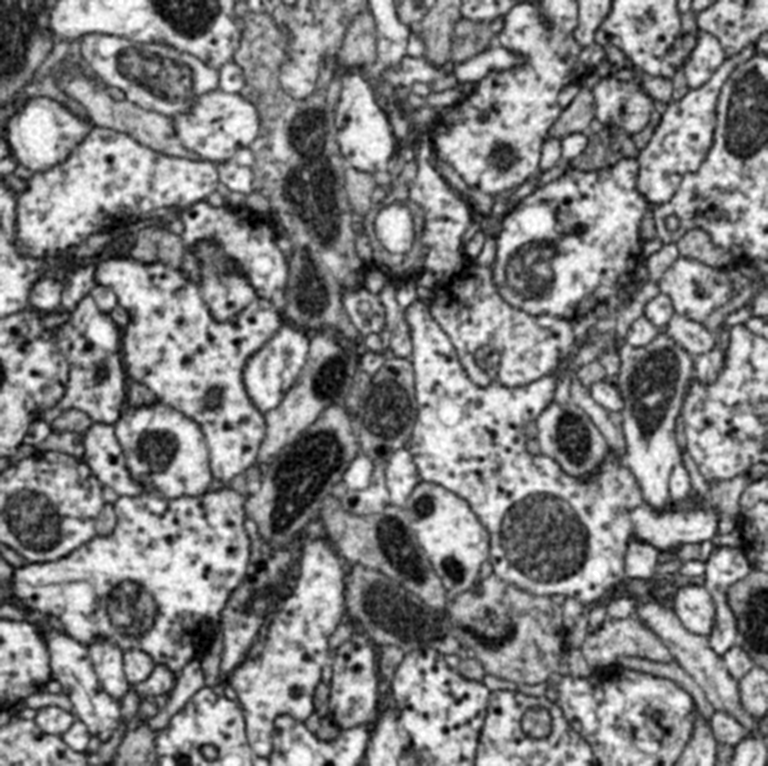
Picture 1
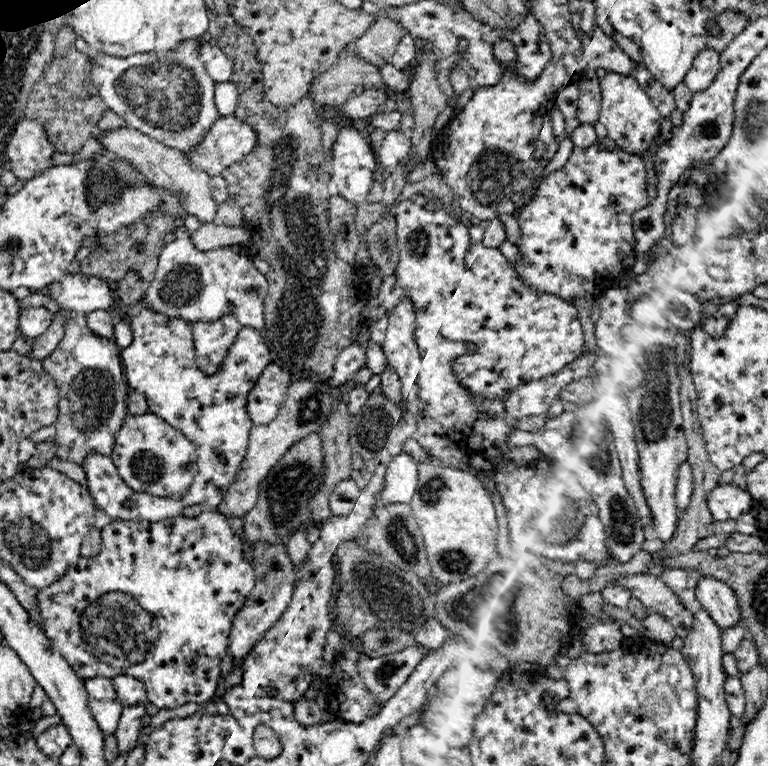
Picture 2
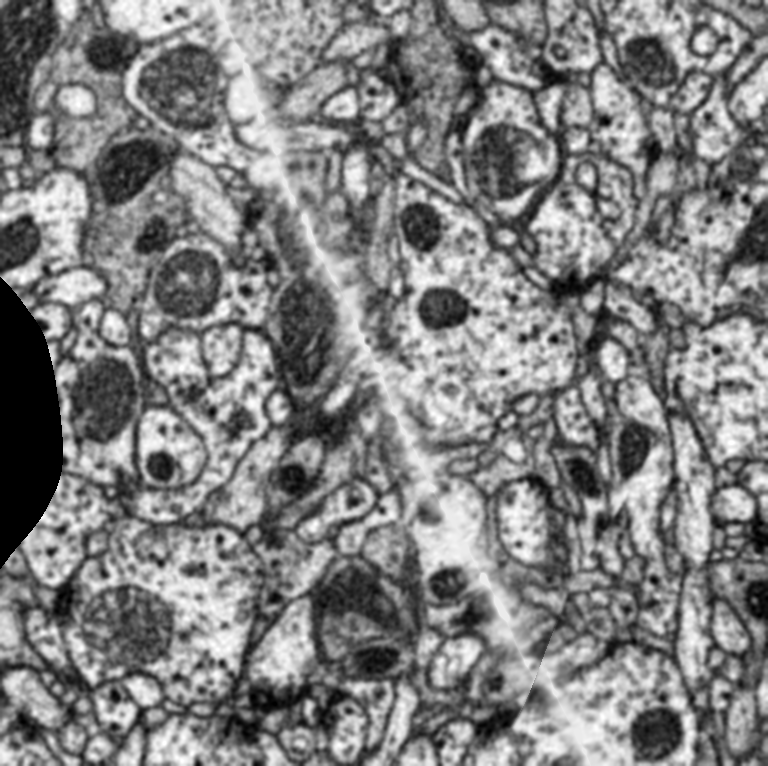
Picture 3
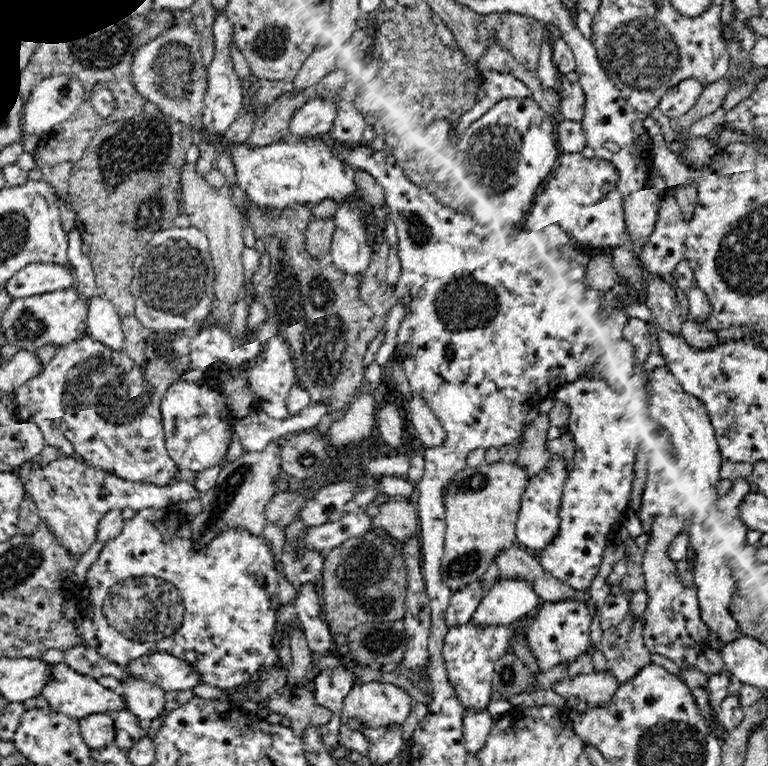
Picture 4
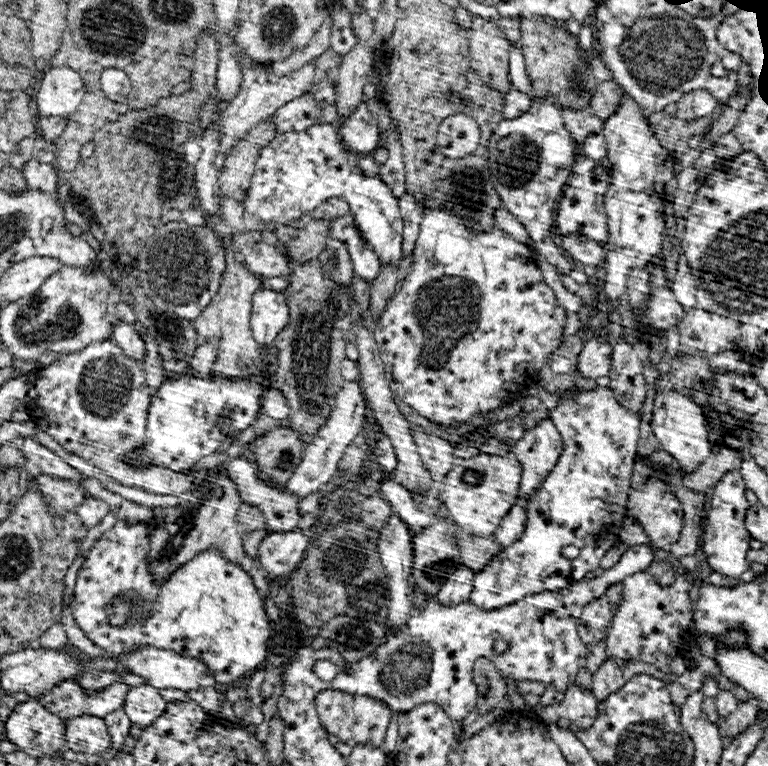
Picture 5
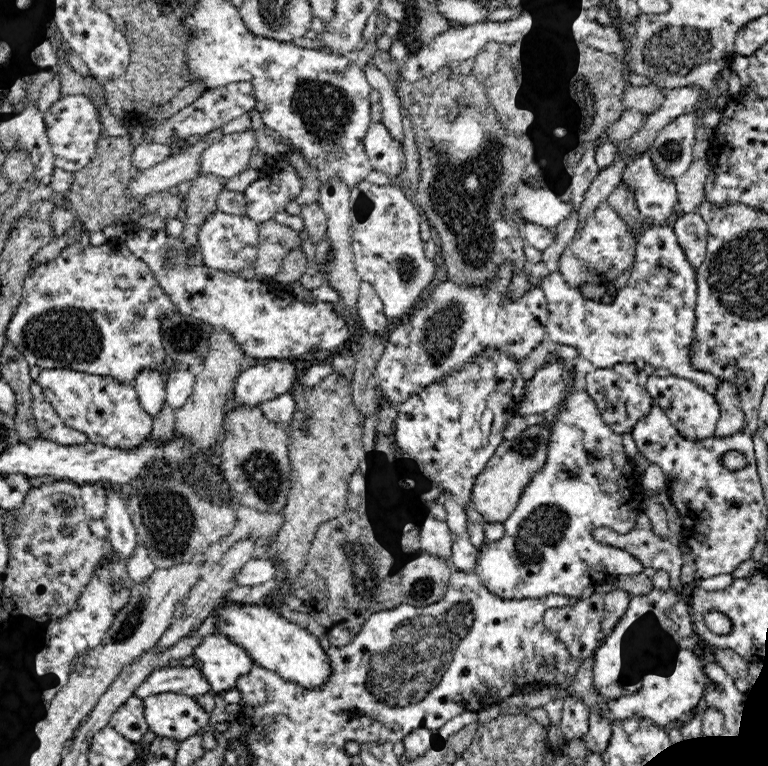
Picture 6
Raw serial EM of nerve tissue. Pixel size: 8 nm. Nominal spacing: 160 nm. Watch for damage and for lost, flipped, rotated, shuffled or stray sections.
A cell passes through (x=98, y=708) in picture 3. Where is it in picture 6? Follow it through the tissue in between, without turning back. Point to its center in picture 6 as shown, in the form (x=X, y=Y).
(x=179, y=716)

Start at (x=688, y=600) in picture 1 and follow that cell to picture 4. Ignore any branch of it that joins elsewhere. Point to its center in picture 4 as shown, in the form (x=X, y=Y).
(x=750, y=662)

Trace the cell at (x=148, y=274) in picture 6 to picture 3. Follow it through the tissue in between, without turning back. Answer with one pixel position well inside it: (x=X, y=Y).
(x=50, y=321)

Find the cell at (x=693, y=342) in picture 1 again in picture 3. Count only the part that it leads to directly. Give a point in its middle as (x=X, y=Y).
(x=619, y=302)

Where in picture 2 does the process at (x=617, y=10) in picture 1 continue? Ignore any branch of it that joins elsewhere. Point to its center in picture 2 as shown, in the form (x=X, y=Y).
(x=653, y=5)

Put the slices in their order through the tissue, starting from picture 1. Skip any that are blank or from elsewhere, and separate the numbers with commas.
1, 2, 3, 4, 5, 6

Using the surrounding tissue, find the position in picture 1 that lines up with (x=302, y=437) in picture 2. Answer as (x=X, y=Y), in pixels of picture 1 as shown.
(x=313, y=416)

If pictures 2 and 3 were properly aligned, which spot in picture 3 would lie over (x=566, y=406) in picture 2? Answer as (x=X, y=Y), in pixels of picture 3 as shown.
(x=555, y=414)

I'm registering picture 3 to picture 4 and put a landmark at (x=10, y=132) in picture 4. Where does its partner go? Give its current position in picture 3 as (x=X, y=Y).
(x=19, y=141)

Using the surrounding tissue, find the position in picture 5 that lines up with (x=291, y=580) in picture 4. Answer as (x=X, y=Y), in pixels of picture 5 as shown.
(x=274, y=579)

